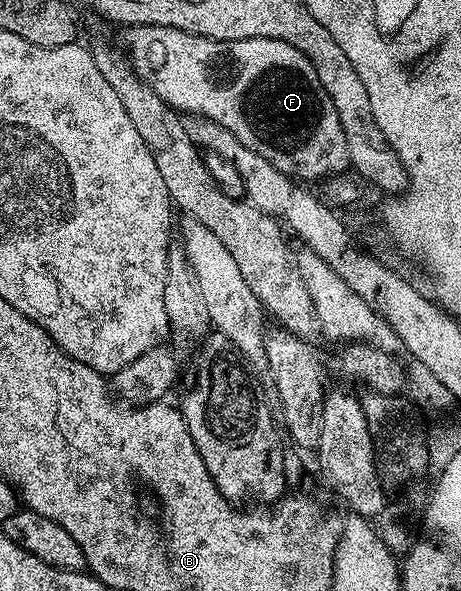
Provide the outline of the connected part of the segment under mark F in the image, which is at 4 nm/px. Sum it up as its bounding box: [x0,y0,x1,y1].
[121,25,350,181]

